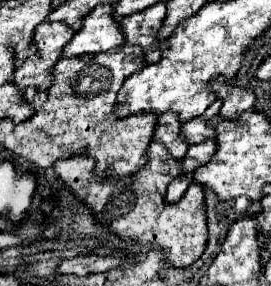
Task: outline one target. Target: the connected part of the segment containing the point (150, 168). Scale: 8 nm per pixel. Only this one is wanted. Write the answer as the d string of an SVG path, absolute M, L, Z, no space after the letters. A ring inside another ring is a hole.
M160 140L152 142L150 162L136 174L126 176L122 180L98 176L96 160L86 154L58 160L54 164L54 170L72 188L72 192L92 208L94 218L106 224L118 236L138 240L140 246L160 246L168 256L168 262L174 266L190 266L204 254L208 242L204 188L192 184L184 194L184 200L176 204L166 204L164 200L166 188L174 178L180 176L182 164L180 160L170 156L170 152ZM154 196L156 196L156 208L154 208Z

